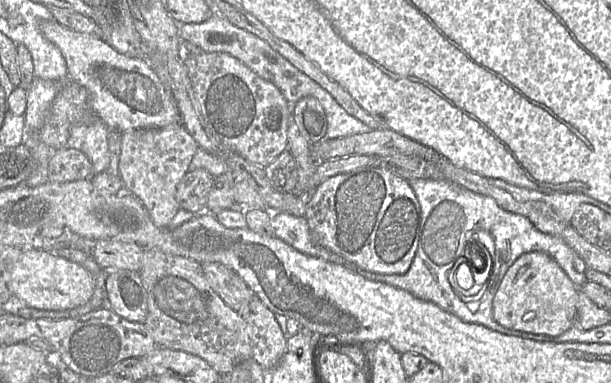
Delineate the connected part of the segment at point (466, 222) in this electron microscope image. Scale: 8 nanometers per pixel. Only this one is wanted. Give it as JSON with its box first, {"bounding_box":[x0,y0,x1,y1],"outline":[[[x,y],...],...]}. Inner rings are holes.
{"bounding_box":[352,179,587,336],"outline":[[[413,179],[408,182],[421,209],[418,248],[413,262],[404,274],[385,275],[352,267],[365,278],[406,290],[421,300],[436,304],[464,322],[476,323],[505,335],[516,336],[520,336],[520,331],[506,328],[494,320],[493,298],[507,270],[521,255],[532,251],[544,252],[559,264],[575,286],[581,287],[587,281],[585,274],[579,273],[574,267],[575,251],[561,238],[541,232],[527,217],[504,210],[493,198],[474,193],[446,179]],[[479,229],[486,230],[493,238],[495,255],[492,259],[493,264],[489,277],[481,287],[479,294],[473,300],[470,297],[465,299],[461,298],[452,288],[448,273],[462,258],[472,266],[473,271],[485,269],[487,256],[484,250],[482,250],[484,253],[482,265],[473,266],[473,256],[481,258],[476,251],[478,246],[475,243],[473,246],[475,248],[471,249],[472,238]]]}

